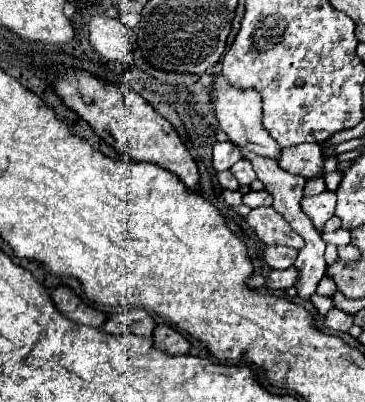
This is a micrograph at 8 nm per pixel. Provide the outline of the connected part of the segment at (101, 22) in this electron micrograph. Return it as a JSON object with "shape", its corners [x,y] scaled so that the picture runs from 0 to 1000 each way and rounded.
{"shape":[[[258,40],[252,50],[247,50],[247,104],[252,104],[252,114],[263,119],[263,129],[274,134],[274,139],[285,139],[285,144],[296,152],[326,152],[337,159],[362,159],[362,154],[351,157],[356,129],[364,129],[362,114],[356,114],[356,75],[329,55],[329,45],[296,45],[296,40]]]}

